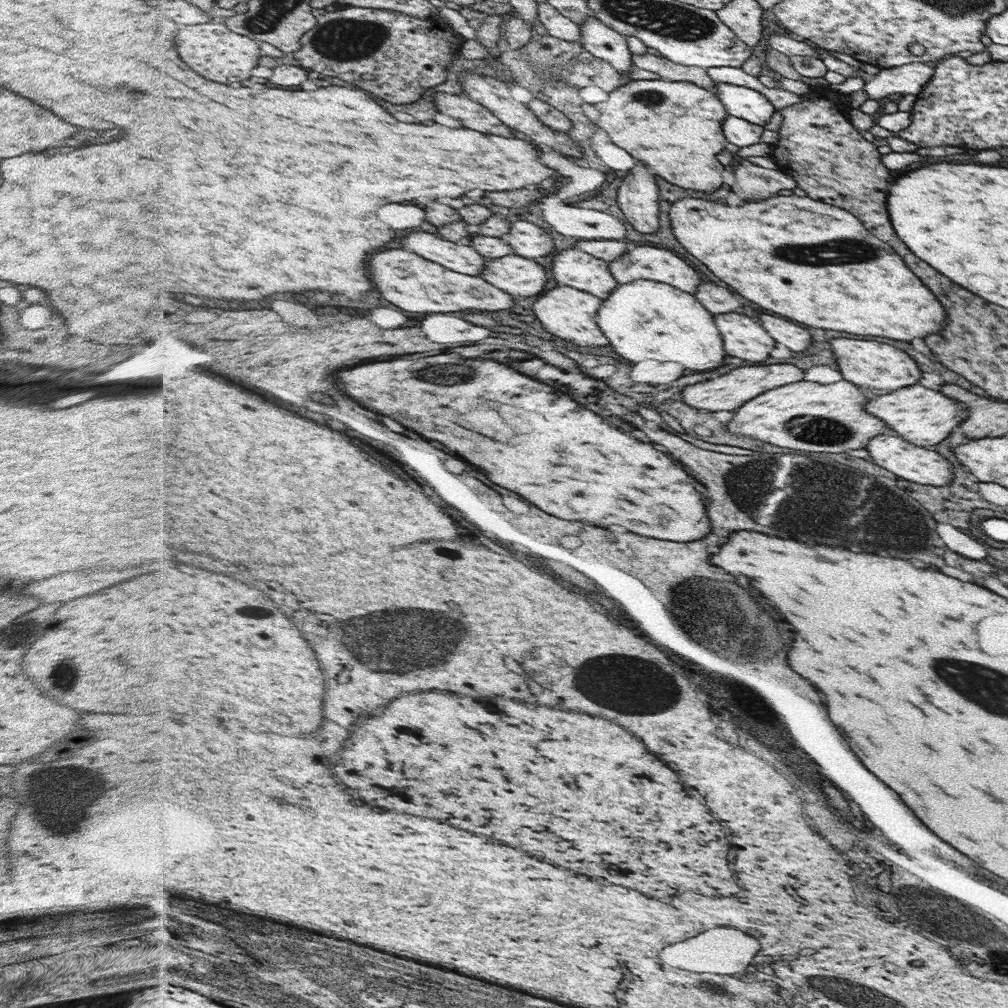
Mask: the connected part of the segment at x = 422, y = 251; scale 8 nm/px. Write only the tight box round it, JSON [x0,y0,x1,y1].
[402,232,486,276]

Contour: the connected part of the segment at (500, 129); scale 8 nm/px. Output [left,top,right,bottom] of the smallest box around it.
[433,91,516,136]

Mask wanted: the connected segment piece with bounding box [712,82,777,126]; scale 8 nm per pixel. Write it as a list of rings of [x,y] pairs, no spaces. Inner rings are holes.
[[[725,82],[715,84],[714,93],[731,116],[764,126],[777,111],[761,92]]]

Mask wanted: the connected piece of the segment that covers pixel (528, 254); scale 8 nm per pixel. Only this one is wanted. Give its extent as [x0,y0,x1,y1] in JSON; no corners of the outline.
[502,220,554,258]

